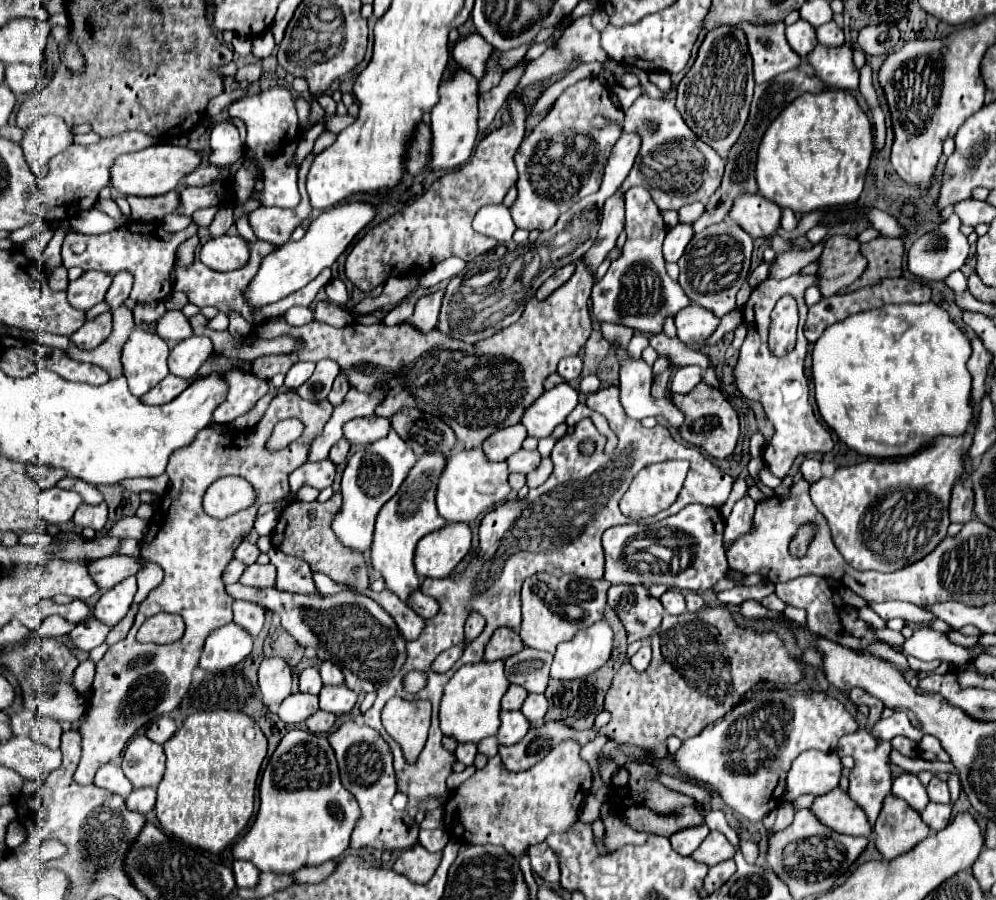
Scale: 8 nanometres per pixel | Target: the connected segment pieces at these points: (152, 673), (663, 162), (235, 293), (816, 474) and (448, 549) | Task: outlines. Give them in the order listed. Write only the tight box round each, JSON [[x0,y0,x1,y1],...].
[[75,392,333,784],[621,96,725,210],[171,240,331,328],[801,458,823,482],[415,524,471,578]]

